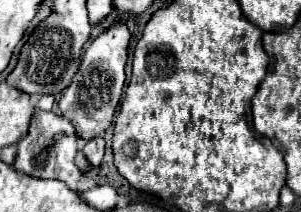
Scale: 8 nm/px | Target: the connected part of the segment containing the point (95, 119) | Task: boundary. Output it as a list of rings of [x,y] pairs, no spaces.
[[[122,22],[104,30],[90,44],[90,48],[84,52],[80,70],[76,72],[72,84],[66,88],[66,92],[58,100],[60,114],[74,124],[76,134],[82,140],[92,140],[96,136],[102,136],[104,130],[112,124],[118,102],[122,98],[124,66],[126,66],[126,56],[128,56],[128,40],[130,40],[130,32]]]

